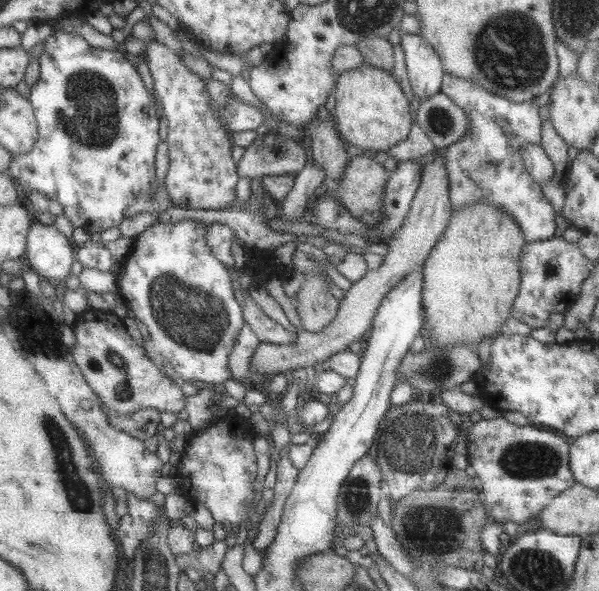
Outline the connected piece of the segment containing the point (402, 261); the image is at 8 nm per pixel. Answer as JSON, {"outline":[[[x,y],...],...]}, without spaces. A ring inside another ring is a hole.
{"outline":[[[440,155],[432,156],[420,174],[420,183],[411,201],[411,207],[398,230],[387,240],[388,250],[383,256],[382,262],[376,269],[367,269],[361,279],[352,282],[349,289],[344,291],[343,297],[338,300],[338,310],[335,317],[319,332],[309,332],[297,327],[295,343],[291,345],[274,345],[260,342],[253,353],[248,375],[244,382],[248,385],[252,373],[263,374],[270,378],[277,373],[303,367],[310,370],[313,364],[327,359],[338,351],[347,349],[352,342],[361,342],[365,331],[371,330],[373,316],[376,308],[386,293],[395,287],[402,277],[413,273],[422,267],[428,253],[435,242],[443,235],[453,210],[449,200],[449,188],[444,161]]]}

